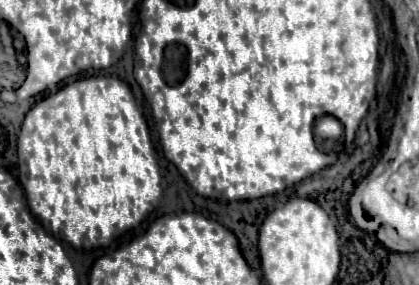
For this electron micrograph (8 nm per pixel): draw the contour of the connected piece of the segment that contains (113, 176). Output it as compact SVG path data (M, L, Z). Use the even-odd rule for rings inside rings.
M87 77L87 79L79 79L73 81L69 85L65 85L63 89L59 89L57 93L45 97L43 101L39 101L25 117L21 133L19 133L19 143L17 143L17 153L19 153L19 181L25 189L25 197L27 197L27 205L31 209L31 213L39 219L39 223L43 225L43 229L47 229L47 233L51 233L53 237L59 237L59 241L67 241L73 247L79 249L101 249L101 247L109 247L117 237L121 237L123 233L139 227L145 217L159 205L161 201L161 175L159 175L159 165L155 161L153 155L153 145L151 145L151 137L149 137L149 129L147 123L141 115L141 111L135 105L135 97L129 89L127 83L123 83L117 77Z

